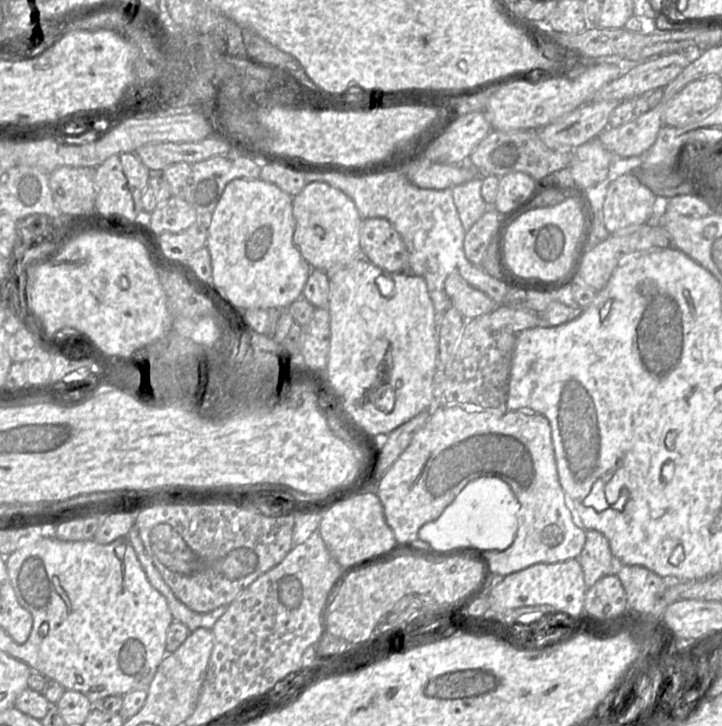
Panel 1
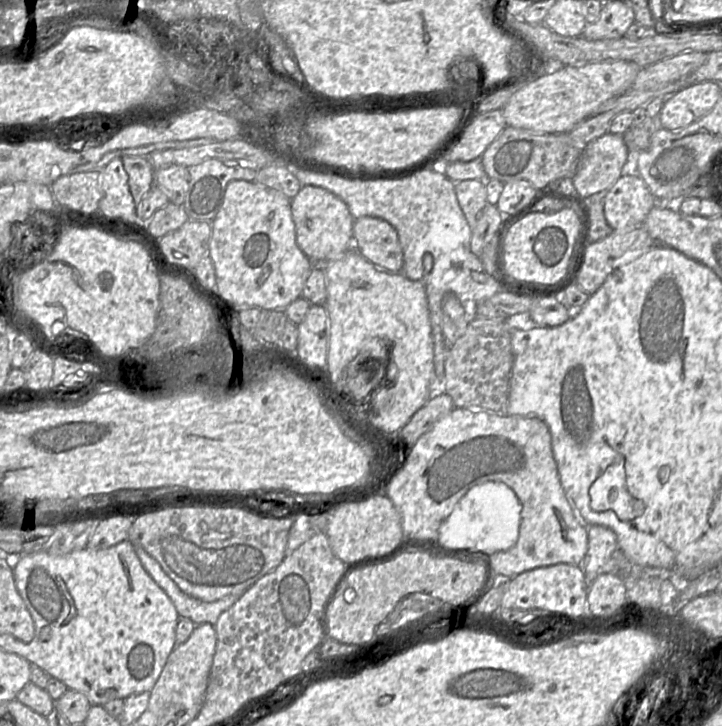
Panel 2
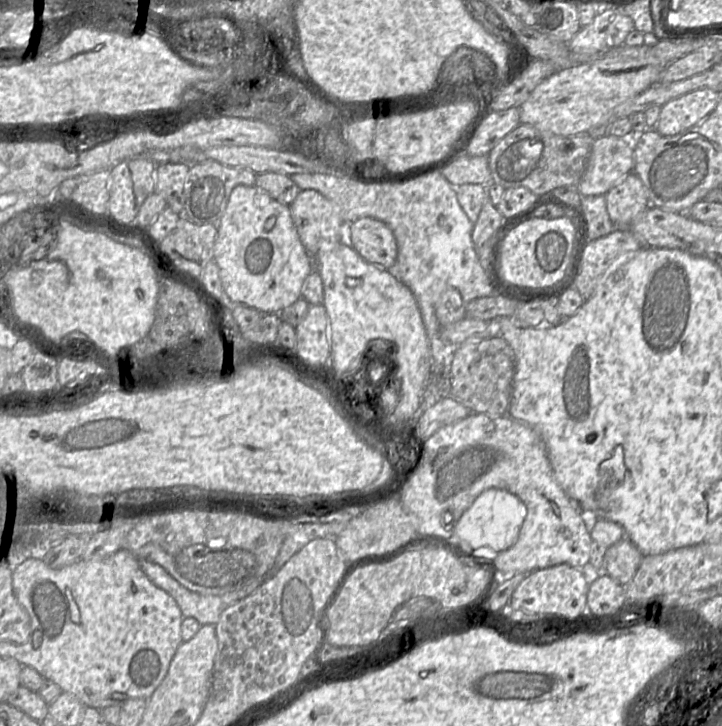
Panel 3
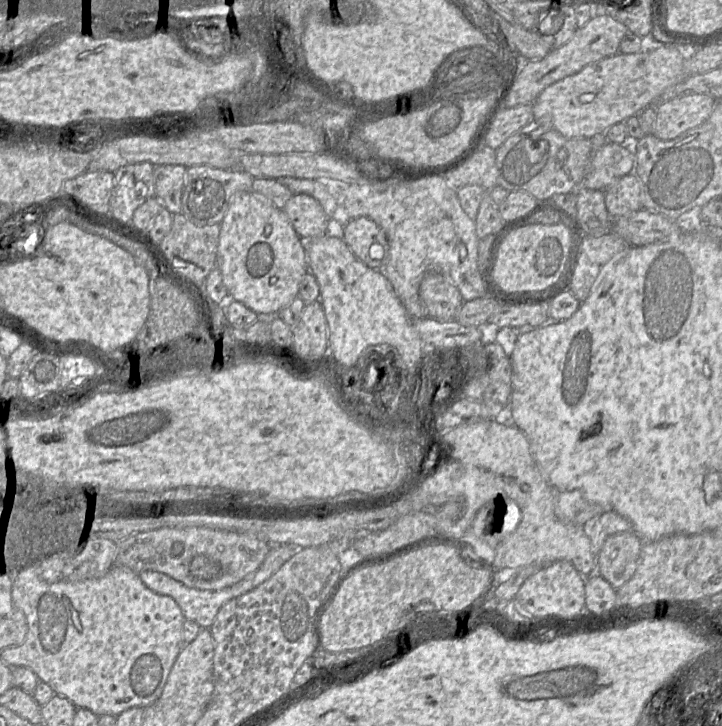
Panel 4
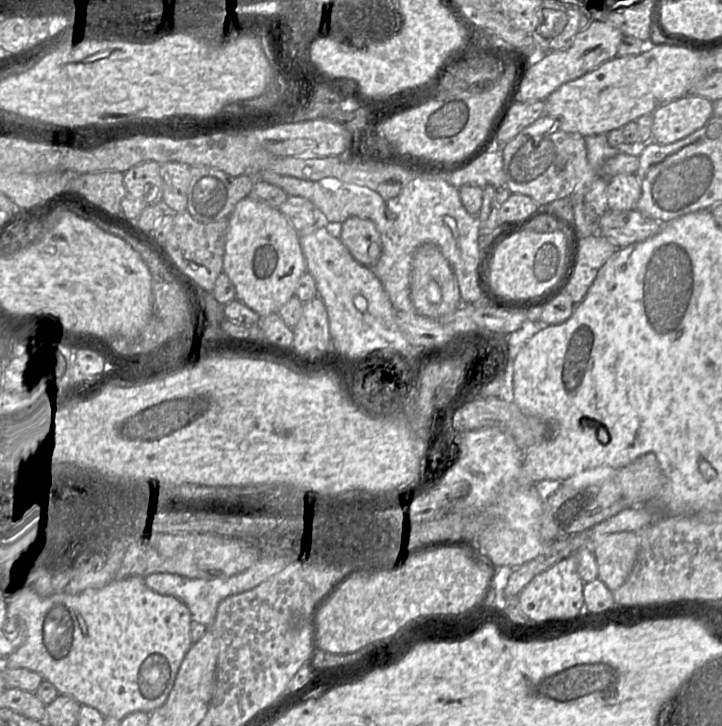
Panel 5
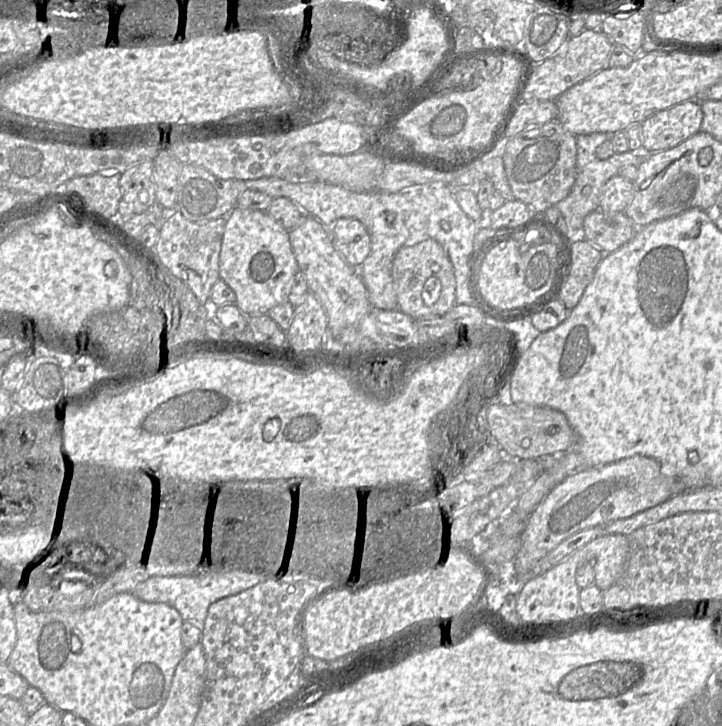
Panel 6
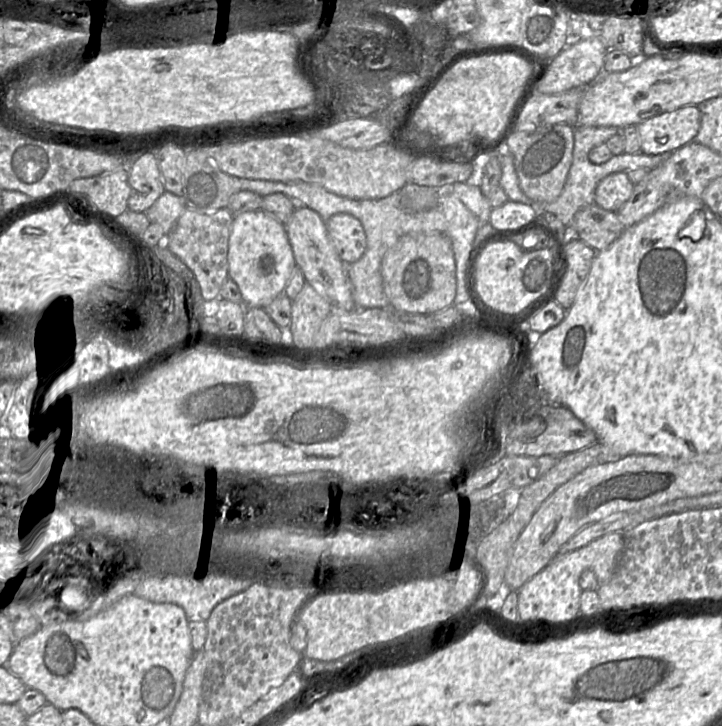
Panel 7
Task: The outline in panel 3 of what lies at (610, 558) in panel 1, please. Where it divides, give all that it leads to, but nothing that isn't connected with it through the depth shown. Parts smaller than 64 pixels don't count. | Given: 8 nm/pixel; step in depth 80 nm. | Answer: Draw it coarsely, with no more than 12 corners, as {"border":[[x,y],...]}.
{"border":[[598,518],[590,533],[588,588],[602,572],[607,549],[625,538],[623,527]]}

